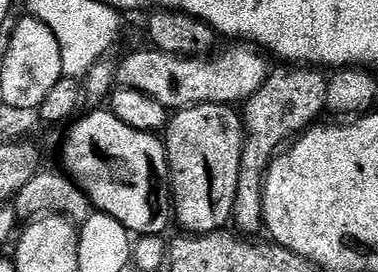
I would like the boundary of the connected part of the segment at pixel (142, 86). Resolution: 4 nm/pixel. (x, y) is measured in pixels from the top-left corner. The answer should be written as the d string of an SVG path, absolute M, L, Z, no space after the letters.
M231 42L228 45L223 53L220 51L214 58L174 56L144 46L140 52L131 52L122 63L118 63L117 80L122 87L145 94L161 102L161 106L168 110L192 108L202 104L239 106L253 94L257 94L257 90L261 90L267 80L268 57L258 47L246 42Z

